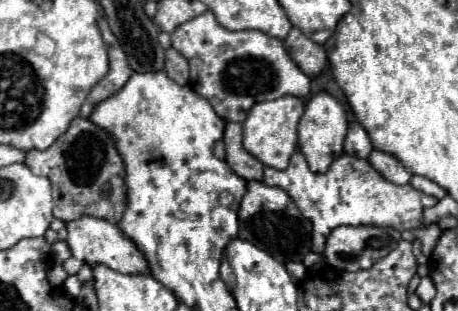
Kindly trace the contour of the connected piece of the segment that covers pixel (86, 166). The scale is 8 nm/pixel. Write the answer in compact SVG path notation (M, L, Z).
M75 118L69 130L53 142L47 150L29 150L25 164L37 176L51 180L53 188L53 216L71 222L79 216L91 214L111 224L119 224L127 208L125 164L117 150L117 140L109 130L93 124L89 118Z

